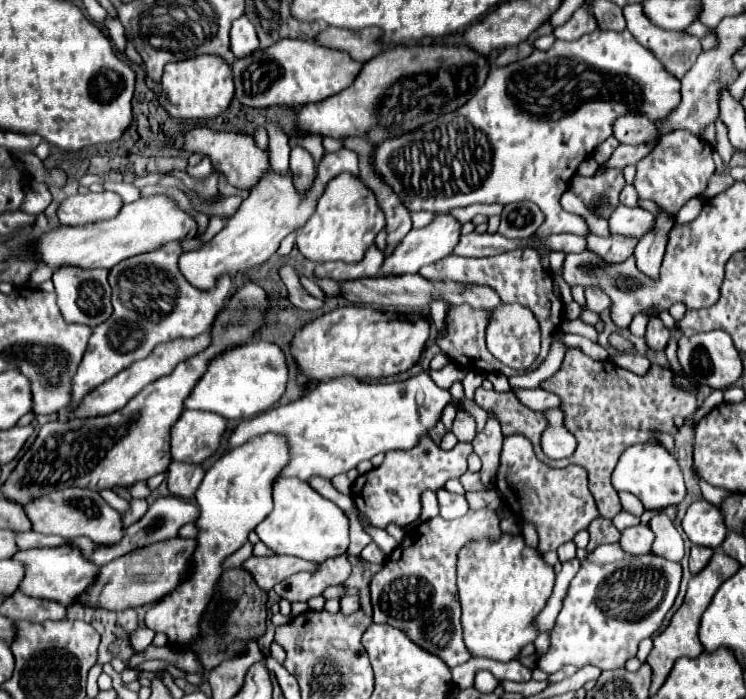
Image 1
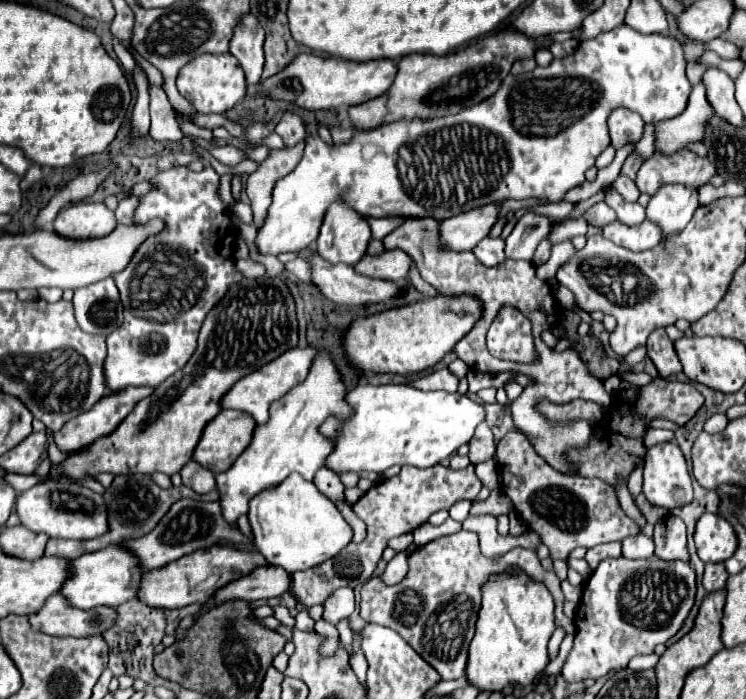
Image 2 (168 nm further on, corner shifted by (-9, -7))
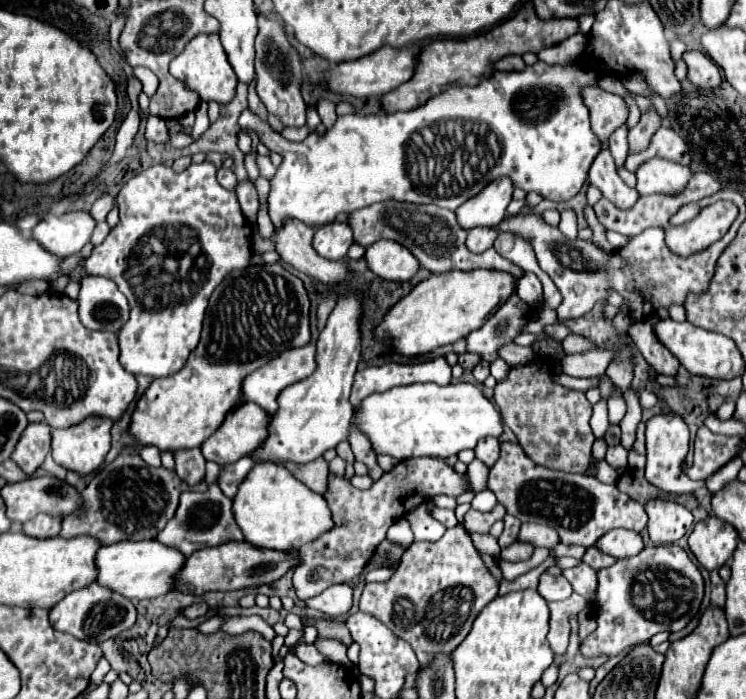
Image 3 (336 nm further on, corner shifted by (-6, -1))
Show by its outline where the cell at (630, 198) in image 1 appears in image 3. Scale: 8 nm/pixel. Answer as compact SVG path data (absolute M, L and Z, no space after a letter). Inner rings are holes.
M620 126L620 128L610 136L610 142L608 142L610 152L612 152L614 162L616 162L616 166L618 166L618 168L622 168L622 166L624 166L624 160L626 160L626 156L628 156L628 142L626 142L626 134L628 134L626 126Z

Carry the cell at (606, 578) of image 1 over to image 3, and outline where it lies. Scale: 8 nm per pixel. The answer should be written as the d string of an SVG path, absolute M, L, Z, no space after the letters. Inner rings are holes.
M676 544L652 546L652 548L644 548L634 558L620 558L616 560L616 564L604 570L598 570L598 582L600 586L596 588L596 598L590 604L596 612L598 626L580 644L580 654L584 658L600 658L600 656L614 658L622 654L624 650L640 646L642 642L650 642L650 638L658 632L682 630L698 612L702 596L704 596L704 578L698 566L690 560L686 550L682 550Z

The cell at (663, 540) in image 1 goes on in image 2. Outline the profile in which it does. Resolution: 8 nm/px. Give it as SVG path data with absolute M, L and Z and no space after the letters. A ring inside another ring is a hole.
M669 514L667 518L661 518L655 524L655 536L657 550L655 554L663 560L689 560L687 552L687 534L685 534L685 522L679 516Z

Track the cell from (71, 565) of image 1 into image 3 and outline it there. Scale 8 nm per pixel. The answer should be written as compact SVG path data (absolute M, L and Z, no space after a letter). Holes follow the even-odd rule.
M142 540L142 542L116 542L110 546L102 546L96 554L98 578L96 584L106 586L108 590L116 590L124 598L156 598L172 588L172 578L184 564L184 556L176 548L162 546L158 540Z

